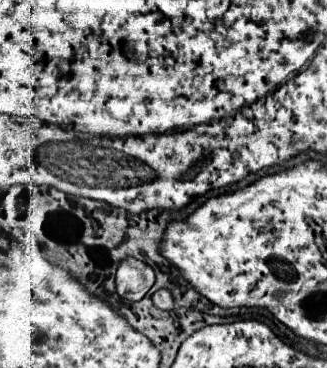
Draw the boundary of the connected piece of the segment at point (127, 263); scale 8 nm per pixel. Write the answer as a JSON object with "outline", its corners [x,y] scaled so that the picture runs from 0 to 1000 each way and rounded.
{"outline":[[[388,698],[364,715],[358,742],[352,742],[352,774],[358,774],[358,802],[382,818],[431,818],[450,791],[474,769],[474,742],[468,731],[407,698]]]}

